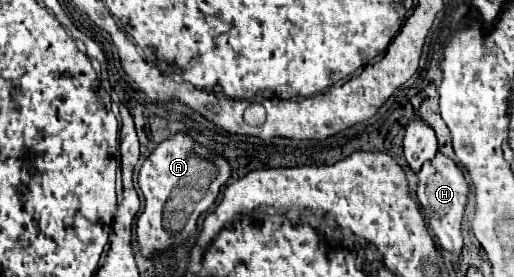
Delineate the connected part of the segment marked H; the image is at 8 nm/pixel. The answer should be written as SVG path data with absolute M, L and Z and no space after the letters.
M436 154L432 162L424 164L424 170L418 174L418 202L428 212L428 226L436 236L436 242L442 250L460 256L462 252L462 234L460 234L460 222L466 206L468 196L468 182L462 176L462 170L444 154Z

